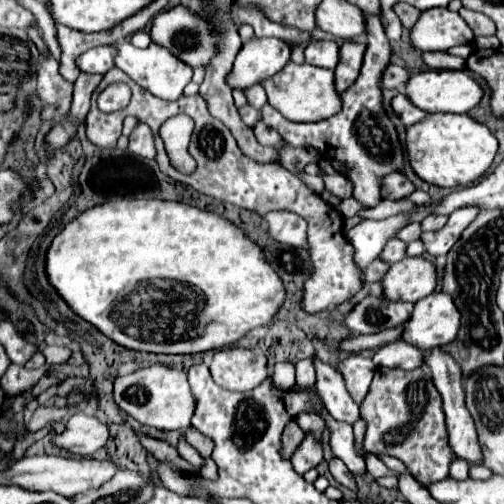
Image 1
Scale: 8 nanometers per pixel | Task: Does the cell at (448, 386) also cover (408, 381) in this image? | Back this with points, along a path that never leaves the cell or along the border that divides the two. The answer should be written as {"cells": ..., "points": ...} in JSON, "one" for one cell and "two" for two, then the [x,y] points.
{"cells":"two","points":[[425,366],[431,371],[433,384],[435,384],[435,388],[439,391],[442,398],[442,409],[448,432],[448,441],[456,457]]}

